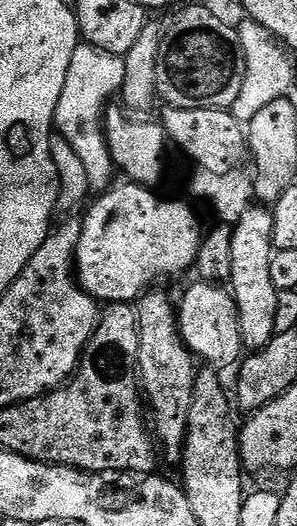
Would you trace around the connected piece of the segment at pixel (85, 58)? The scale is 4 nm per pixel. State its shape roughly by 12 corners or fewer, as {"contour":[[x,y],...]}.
{"contour":[[81,42],[70,58],[55,131],[96,194],[118,169],[104,114],[126,82],[124,57]]}

